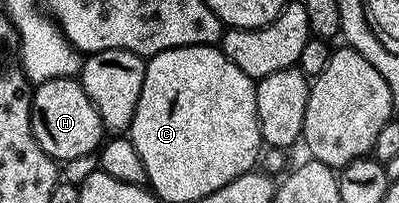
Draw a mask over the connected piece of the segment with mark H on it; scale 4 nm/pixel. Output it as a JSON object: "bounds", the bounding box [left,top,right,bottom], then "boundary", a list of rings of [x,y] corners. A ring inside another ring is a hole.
{"bounds":[29,76,106,163],"boundary":[[[76,76],[42,81],[32,90],[32,94],[33,112],[29,118],[33,134],[41,150],[54,162],[64,163],[79,159],[79,155],[98,152],[106,131],[101,125],[99,111],[95,111],[95,103],[91,103],[87,91],[83,91]]]}

